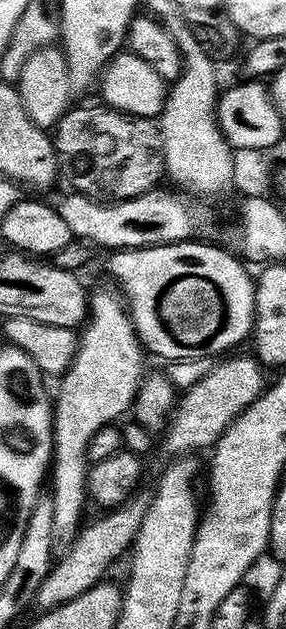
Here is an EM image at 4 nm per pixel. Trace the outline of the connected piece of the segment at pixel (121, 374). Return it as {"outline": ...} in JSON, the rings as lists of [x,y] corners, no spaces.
{"outline":[[[113,288],[98,289],[89,294],[90,312],[88,320],[77,338],[77,353],[74,359],[61,374],[58,385],[58,397],[53,398],[52,408],[54,411],[54,451],[52,464],[48,470],[49,484],[54,484],[52,492],[52,535],[55,546],[69,547],[79,533],[83,524],[82,508],[88,505],[88,490],[86,487],[86,475],[88,462],[86,452],[88,443],[100,427],[117,422],[122,412],[129,410],[134,404],[135,397],[139,392],[139,386],[144,381],[142,371],[142,357],[144,358],[144,346],[134,331],[134,324],[130,322],[130,315],[123,298]]]}

